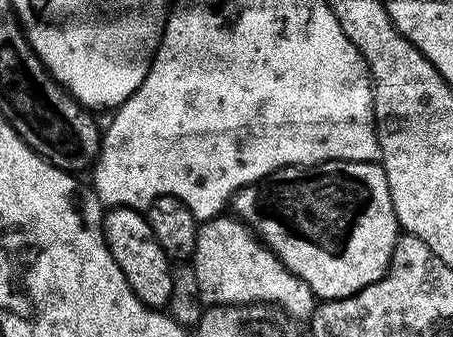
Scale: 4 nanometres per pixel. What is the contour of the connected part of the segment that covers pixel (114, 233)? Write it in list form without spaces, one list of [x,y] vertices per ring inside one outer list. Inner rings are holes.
[[[115,207],[104,212],[103,230],[111,257],[119,265],[129,288],[139,297],[139,301],[154,309],[164,308],[171,297],[173,271],[169,256],[159,241],[155,241],[155,233],[151,233],[148,218],[140,210]]]

